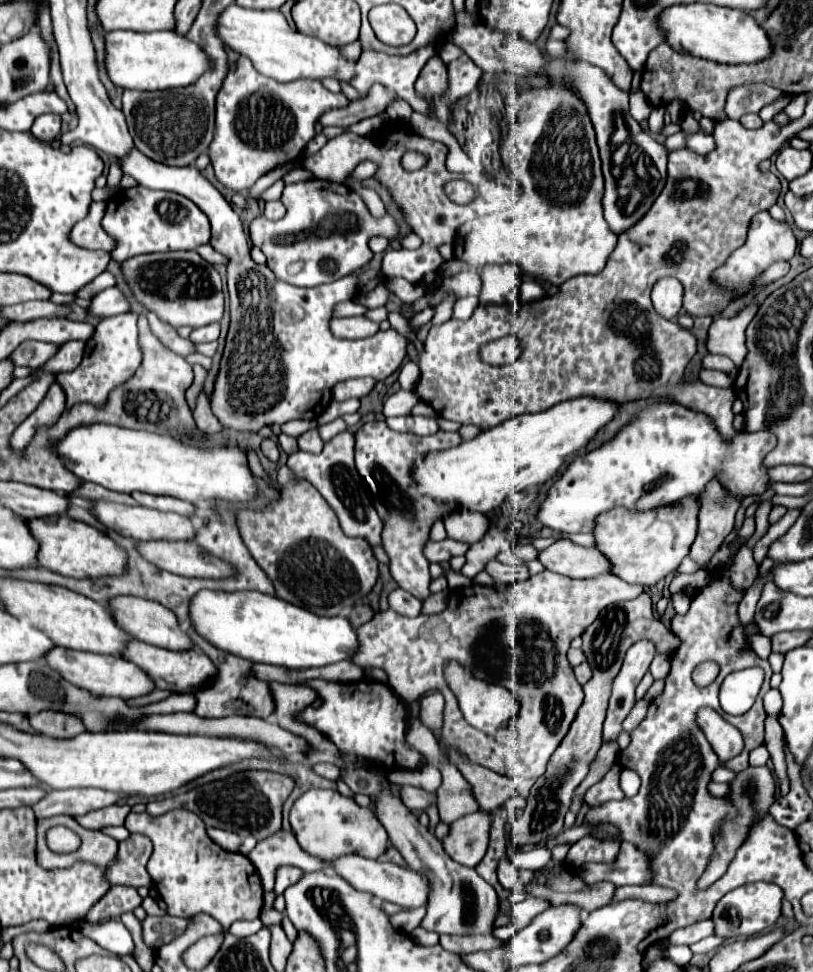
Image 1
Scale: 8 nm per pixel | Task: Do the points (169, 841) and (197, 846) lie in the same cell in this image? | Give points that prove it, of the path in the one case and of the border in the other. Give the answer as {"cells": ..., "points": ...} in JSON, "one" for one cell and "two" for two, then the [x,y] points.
{"cells":"one","points":[[182,846]]}

